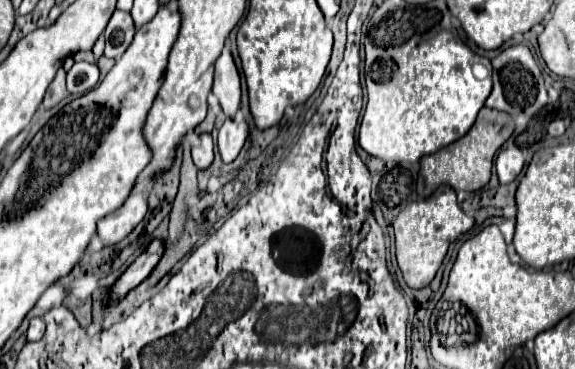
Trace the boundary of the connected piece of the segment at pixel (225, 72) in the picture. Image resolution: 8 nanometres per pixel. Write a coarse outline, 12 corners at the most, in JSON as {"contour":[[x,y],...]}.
{"contour":[[229,43],[215,63],[213,93],[233,119],[241,107],[239,73]]}

